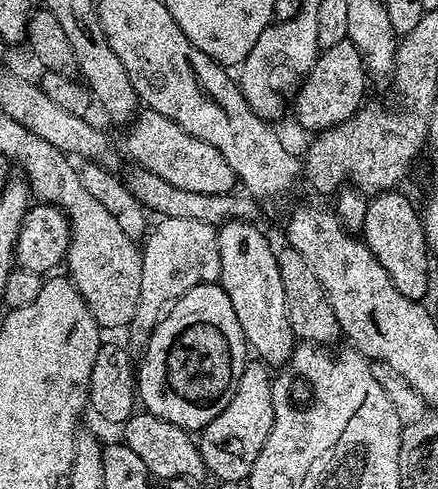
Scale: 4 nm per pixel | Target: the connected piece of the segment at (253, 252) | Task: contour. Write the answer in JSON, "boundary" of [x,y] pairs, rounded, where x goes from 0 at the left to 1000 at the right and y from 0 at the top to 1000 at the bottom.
{"boundary":[[[527,448],[498,464],[498,499],[502,501],[502,577],[511,599],[530,616],[530,632],[539,632],[539,656],[548,656],[548,673],[562,691],[562,708],[580,718],[596,740],[619,753],[642,753],[662,734],[676,708],[676,687],[658,656],[658,616],[648,616],[648,575],[639,575],[639,542],[628,507],[616,507],[607,481],[578,454],[559,448]]]}

